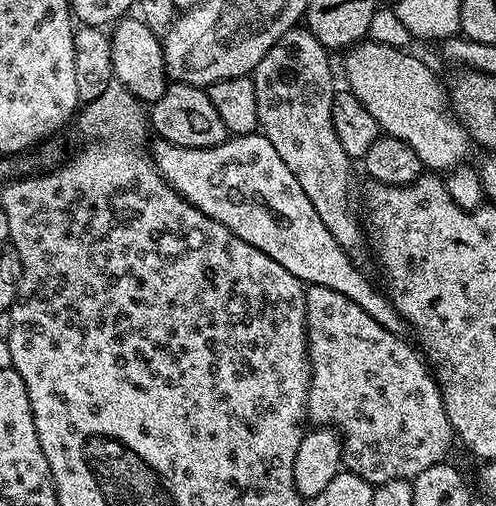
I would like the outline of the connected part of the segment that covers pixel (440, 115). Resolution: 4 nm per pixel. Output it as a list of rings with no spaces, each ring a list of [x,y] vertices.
[[[371,40],[349,46],[343,55],[344,78],[348,81],[347,89],[358,100],[362,100],[370,116],[374,116],[374,120],[387,137],[402,140],[410,144],[410,148],[414,148],[421,167],[432,172],[447,172],[467,159],[464,157],[468,154],[470,139],[462,123],[446,105],[446,90],[443,85],[440,87],[435,72],[422,59],[415,58],[414,55],[407,54],[408,52],[407,49],[398,46],[387,46]]]

